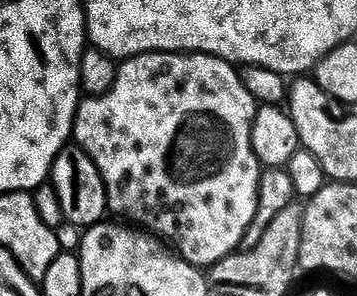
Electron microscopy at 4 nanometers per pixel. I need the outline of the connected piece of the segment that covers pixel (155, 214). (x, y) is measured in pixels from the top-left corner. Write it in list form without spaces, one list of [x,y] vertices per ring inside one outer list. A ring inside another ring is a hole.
[[[179,57],[174,61],[167,62],[171,63],[165,64],[163,71],[139,71],[136,75],[134,69],[131,68],[134,66],[124,66],[127,68],[124,71],[122,68],[116,74],[115,87],[111,90],[110,95],[104,96],[102,99],[88,98],[86,101],[80,102],[79,116],[75,118],[73,139],[81,150],[91,158],[95,168],[101,173],[107,186],[107,205],[114,214],[116,211],[117,214],[124,215],[131,222],[128,224],[139,229],[146,229],[152,236],[166,241],[174,248],[179,258],[190,263],[192,267],[210,269],[236,254],[244,246],[244,244],[242,245],[243,238],[246,237],[247,230],[254,225],[255,218],[259,215],[259,174],[261,174],[261,168],[251,144],[251,126],[255,121],[257,100],[249,88],[241,82],[241,75],[235,72],[238,70],[232,64],[225,63],[221,59]]]

